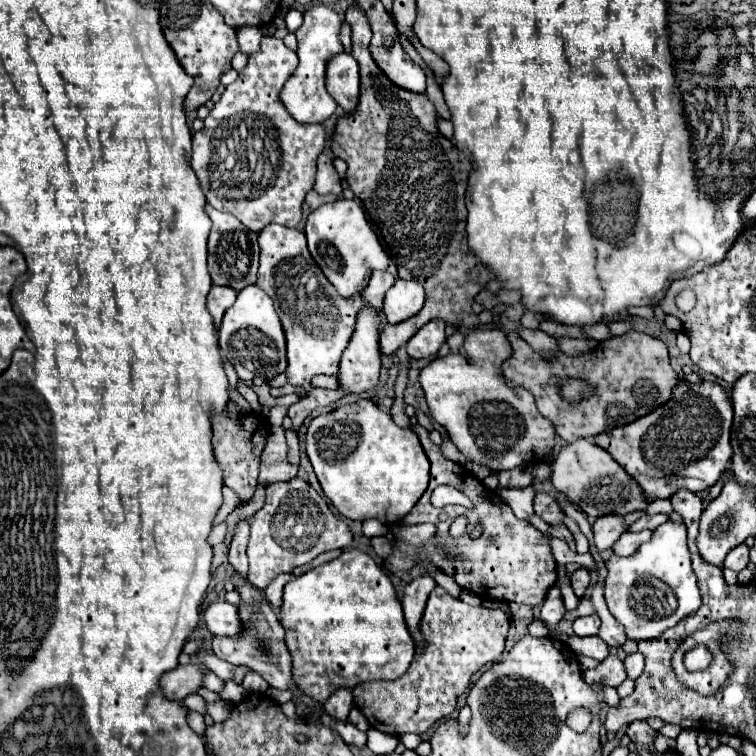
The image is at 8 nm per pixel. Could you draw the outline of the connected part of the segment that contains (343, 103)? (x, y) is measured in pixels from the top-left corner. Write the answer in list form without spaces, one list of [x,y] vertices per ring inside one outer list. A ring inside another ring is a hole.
[[[340,52],[338,56],[332,56],[328,60],[326,68],[326,84],[328,84],[328,94],[334,96],[340,108],[344,112],[352,112],[358,104],[358,62],[354,60],[352,54]]]

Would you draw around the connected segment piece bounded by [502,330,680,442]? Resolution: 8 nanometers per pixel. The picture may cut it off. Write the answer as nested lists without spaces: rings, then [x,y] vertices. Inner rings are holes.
[[[636,330],[600,342],[600,346],[588,354],[564,356],[564,352],[556,352],[552,360],[534,352],[532,346],[514,332],[508,334],[508,340],[514,348],[514,356],[504,362],[504,378],[522,384],[534,394],[538,412],[554,424],[556,434],[566,442],[594,438],[600,432],[630,424],[644,414],[654,412],[672,398],[672,390],[680,384],[680,376],[670,366],[666,344]],[[564,380],[598,384],[598,390],[592,396],[570,404],[560,394],[560,384],[564,384]]]

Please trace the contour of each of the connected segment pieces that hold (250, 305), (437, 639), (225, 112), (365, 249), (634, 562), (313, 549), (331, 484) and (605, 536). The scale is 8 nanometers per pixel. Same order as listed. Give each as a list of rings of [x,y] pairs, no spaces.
[[[252,284],[238,292],[236,302],[226,310],[222,318],[218,330],[218,346],[222,354],[234,364],[238,378],[244,382],[250,382],[254,376],[268,380],[286,370],[286,340],[282,324],[274,310],[272,298],[262,288]]]
[[[436,586],[430,592],[426,612],[424,612],[422,624],[420,624],[420,630],[426,638],[424,654],[418,654],[414,658],[414,662],[410,664],[410,668],[406,670],[406,674],[396,678],[396,680],[390,680],[390,682],[388,680],[374,680],[374,682],[366,682],[366,684],[356,686],[352,692],[354,704],[362,710],[362,714],[370,722],[370,726],[380,730],[380,732],[386,732],[392,736],[402,736],[406,732],[424,734],[432,724],[436,724],[438,720],[442,720],[454,712],[458,696],[464,694],[464,690],[470,684],[470,678],[480,668],[498,662],[500,654],[504,652],[508,626],[510,626],[510,620],[502,610],[490,610],[484,606],[464,604],[460,598],[454,598],[444,588]]]
[[[264,36],[260,52],[248,58],[248,66],[230,86],[226,86],[220,102],[214,104],[210,116],[204,120],[204,128],[192,136],[192,170],[200,180],[208,204],[216,210],[234,214],[254,232],[260,232],[272,222],[282,226],[298,226],[302,220],[304,196],[314,186],[316,158],[324,150],[324,126],[296,124],[296,120],[292,120],[288,110],[280,104],[280,90],[296,66],[296,52],[286,48],[280,38]]]
[[[340,198],[336,202],[326,202],[310,212],[306,220],[306,242],[312,258],[322,268],[324,276],[336,286],[340,296],[348,298],[360,294],[374,270],[386,270],[390,260],[384,252],[376,232],[366,220],[362,206],[356,200]]]
[[[664,522],[654,530],[650,542],[642,544],[628,558],[610,556],[606,568],[604,598],[608,610],[626,628],[626,636],[634,642],[660,638],[664,630],[676,626],[700,608],[700,592],[686,542],[686,526],[682,522]]]
[[[292,478],[288,482],[274,482],[266,488],[266,504],[250,518],[250,540],[248,540],[248,558],[250,558],[250,572],[248,582],[254,584],[258,590],[264,590],[270,580],[274,580],[282,572],[292,572],[296,566],[302,566],[314,560],[318,554],[328,550],[346,548],[352,542],[352,532],[344,524],[340,516],[336,516],[326,500],[302,478]]]
[[[358,400],[314,418],[306,432],[306,452],[324,494],[350,520],[376,518],[386,526],[396,524],[428,488],[430,460],[418,436],[396,426],[390,412],[372,400]]]
[[[602,516],[594,522],[592,526],[592,532],[594,532],[594,544],[600,552],[608,550],[614,546],[616,538],[624,532],[624,524],[622,524],[622,518],[618,516]]]

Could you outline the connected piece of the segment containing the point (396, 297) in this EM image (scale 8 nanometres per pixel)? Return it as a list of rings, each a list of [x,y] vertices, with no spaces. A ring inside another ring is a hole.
[[[396,280],[386,292],[384,314],[390,324],[416,316],[424,306],[424,288],[416,280]]]

